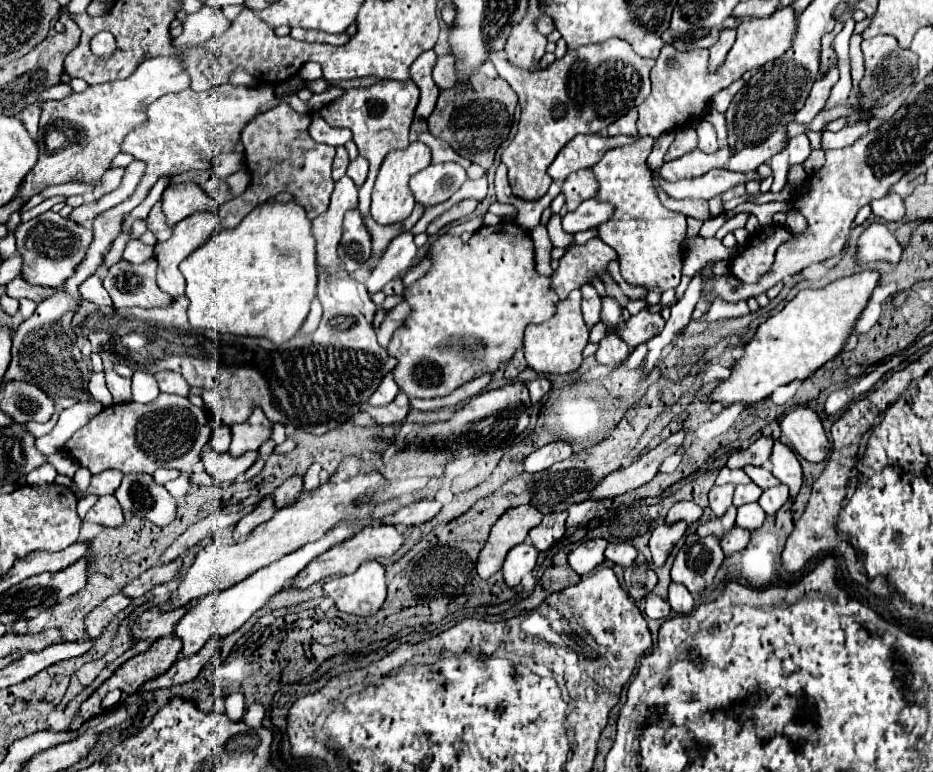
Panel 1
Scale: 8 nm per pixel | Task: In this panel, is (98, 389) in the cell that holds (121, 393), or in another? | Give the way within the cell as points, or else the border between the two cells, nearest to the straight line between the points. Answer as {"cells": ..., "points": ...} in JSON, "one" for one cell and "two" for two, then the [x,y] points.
{"cells":"two","points":[[103,373],[105,376],[106,386],[108,387],[108,390],[111,392],[111,395],[113,396],[112,402]]}

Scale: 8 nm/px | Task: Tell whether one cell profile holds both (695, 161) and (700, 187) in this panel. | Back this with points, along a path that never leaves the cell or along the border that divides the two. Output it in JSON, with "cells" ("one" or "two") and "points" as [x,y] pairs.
{"cells":"two","points":[[657,172],[659,177],[663,178],[663,181],[677,182],[678,180],[702,177],[713,169],[726,168]]}

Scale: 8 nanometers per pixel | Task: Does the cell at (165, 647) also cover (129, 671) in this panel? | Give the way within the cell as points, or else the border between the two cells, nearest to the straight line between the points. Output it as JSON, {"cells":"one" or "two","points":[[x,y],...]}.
{"cells":"one","points":[[135,676]]}

